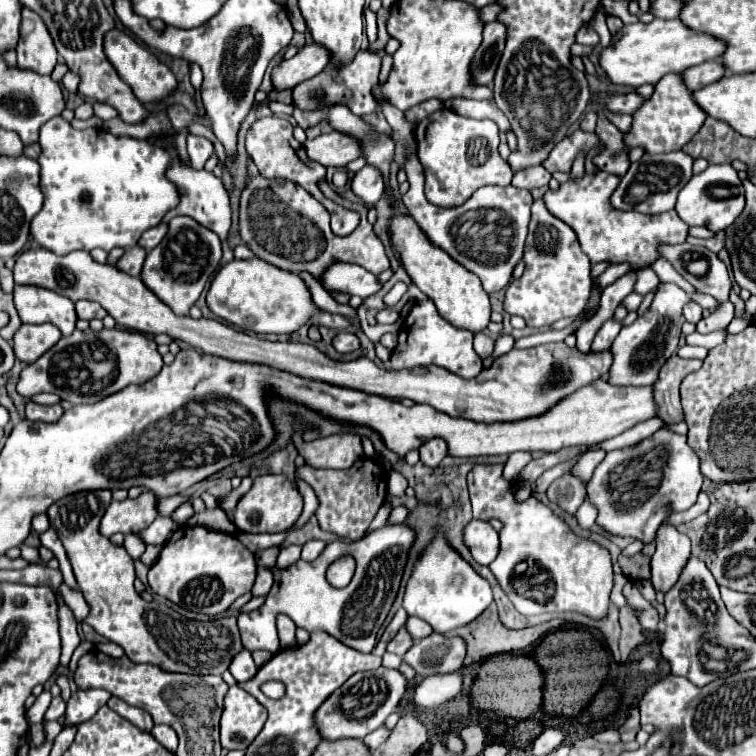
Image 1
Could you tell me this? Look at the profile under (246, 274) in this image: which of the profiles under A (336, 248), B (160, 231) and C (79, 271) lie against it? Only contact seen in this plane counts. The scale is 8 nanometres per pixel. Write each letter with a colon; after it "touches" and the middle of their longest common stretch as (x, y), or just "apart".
A: touches (275, 265)
B: apart
C: touches (234, 327)

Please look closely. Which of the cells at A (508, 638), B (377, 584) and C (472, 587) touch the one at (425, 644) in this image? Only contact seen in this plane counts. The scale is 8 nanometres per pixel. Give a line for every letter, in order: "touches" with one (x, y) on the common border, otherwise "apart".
A: touches (464, 643)
B: apart
C: touches (439, 632)

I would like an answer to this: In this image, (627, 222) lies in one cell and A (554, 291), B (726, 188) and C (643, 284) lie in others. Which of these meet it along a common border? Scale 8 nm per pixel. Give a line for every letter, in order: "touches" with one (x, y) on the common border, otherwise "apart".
A: touches (569, 226)
B: touches (682, 218)
C: touches (643, 267)

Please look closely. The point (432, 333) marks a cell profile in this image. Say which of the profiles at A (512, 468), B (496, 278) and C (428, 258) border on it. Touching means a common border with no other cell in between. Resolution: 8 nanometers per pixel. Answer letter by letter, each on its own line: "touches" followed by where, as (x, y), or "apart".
A: apart
B: apart
C: touches (448, 320)

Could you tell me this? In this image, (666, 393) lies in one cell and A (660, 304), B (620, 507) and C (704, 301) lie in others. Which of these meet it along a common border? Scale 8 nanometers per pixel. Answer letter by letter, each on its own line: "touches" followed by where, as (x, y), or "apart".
A: touches (661, 367)
B: touches (674, 431)
C: apart

